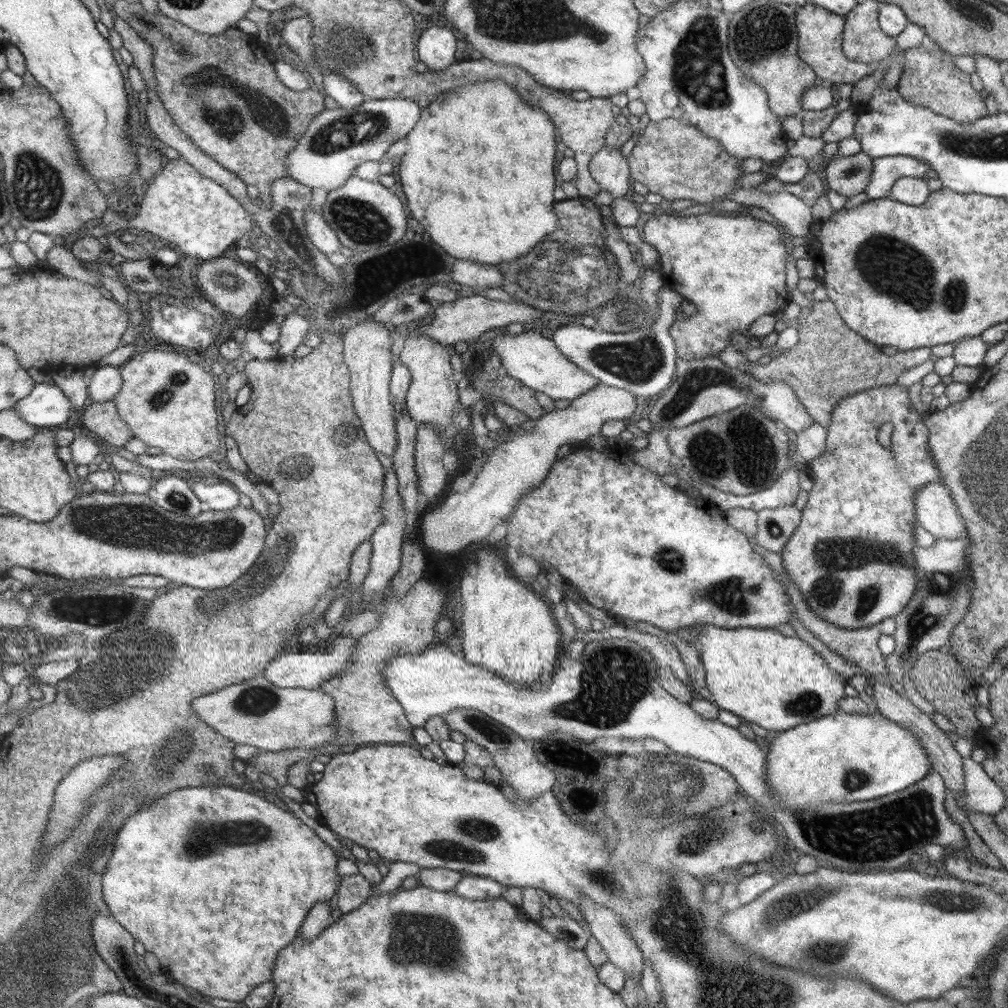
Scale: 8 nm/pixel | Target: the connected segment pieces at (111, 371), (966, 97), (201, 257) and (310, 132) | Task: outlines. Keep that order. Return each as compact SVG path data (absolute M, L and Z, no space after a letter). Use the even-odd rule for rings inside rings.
M105 365L97 367L89 380L90 401L104 402L113 401L124 385L121 366Z
M923 43L917 48L903 51L903 55L902 71L895 88L908 102L928 107L929 110L944 115L953 122L969 124L987 116L984 97L973 90L971 76L957 70L947 54L937 59L926 43Z
M181 158L167 160L163 169L154 175L153 182L148 185L135 218L129 219L133 232L145 230L157 236L165 244L176 246L185 256L197 258L199 262L217 258L234 240L243 238L245 233L257 228L257 222L224 188L199 174Z
M365 99L351 108L324 108L305 129L296 142L296 148L289 154L286 175L310 190L321 188L331 192L339 188L361 163L379 163L381 158L386 158L389 146L411 132L419 120L420 111L415 102L407 99Z

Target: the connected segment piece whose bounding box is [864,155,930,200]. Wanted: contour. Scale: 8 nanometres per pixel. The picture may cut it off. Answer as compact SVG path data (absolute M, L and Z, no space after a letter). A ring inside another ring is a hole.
M903 155L875 158L872 165L872 176L864 190L868 200L886 198L892 186L901 177L921 179L930 168L925 162Z

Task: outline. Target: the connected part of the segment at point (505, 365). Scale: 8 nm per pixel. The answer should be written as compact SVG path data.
M536 329L524 330L515 335L500 333L492 339L491 350L492 354L499 356L500 368L505 375L516 379L531 390L543 392L553 401L572 401L595 388L598 382L588 372L581 370L570 359L565 358L547 334Z

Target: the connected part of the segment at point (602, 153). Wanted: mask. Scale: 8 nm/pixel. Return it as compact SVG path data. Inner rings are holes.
M603 147L589 162L590 177L613 196L613 200L627 195L629 190L628 160L621 156L621 150Z

